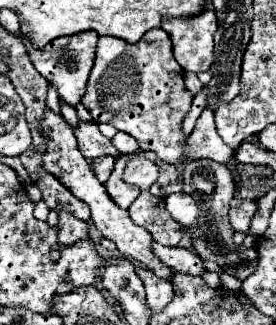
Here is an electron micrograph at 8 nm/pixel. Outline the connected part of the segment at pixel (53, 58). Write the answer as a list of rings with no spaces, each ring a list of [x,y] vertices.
[[[83,31],[83,33],[71,35],[71,37],[59,37],[59,39],[51,41],[49,45],[45,45],[43,49],[33,49],[31,41],[25,39],[23,35],[21,35],[21,39],[27,47],[27,53],[31,55],[31,63],[35,65],[35,69],[51,85],[55,85],[55,89],[63,101],[67,101],[69,105],[75,107],[81,101],[81,97],[85,95],[85,85],[87,85],[87,77],[89,77],[93,61],[95,61],[95,45],[97,45],[99,35],[95,31]]]

